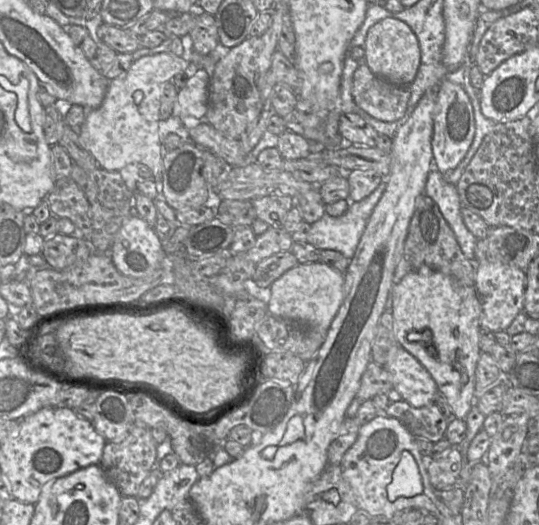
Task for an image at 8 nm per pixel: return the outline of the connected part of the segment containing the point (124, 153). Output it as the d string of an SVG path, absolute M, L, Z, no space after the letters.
M172 53L146 55L134 61L126 73L109 81L102 103L86 117L80 133L81 145L91 153L100 167L107 171L120 172L130 164L144 164L151 169L155 181L162 180L164 157L159 134L161 97L165 85L177 74L185 72L188 65L183 57Z

